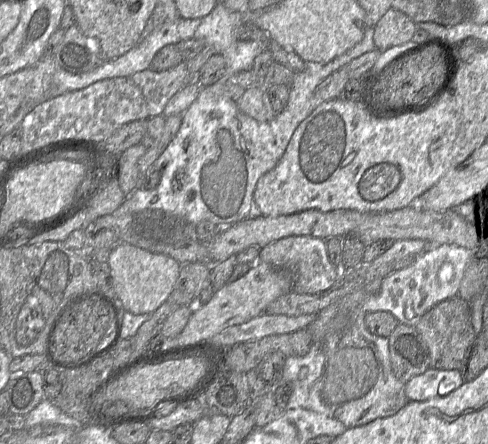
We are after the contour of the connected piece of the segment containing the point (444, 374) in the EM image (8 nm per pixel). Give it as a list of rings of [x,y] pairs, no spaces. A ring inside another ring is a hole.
[[[429,367],[405,383],[404,392],[408,401],[425,401],[444,396],[458,388],[464,379],[458,369],[436,369]]]

